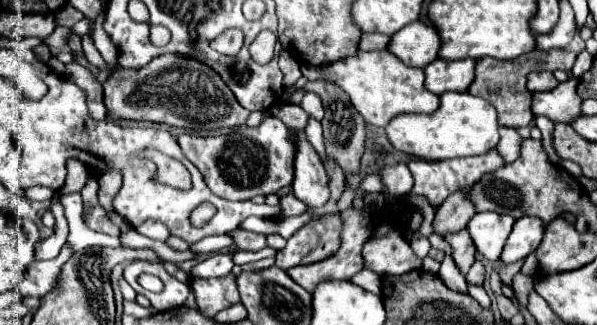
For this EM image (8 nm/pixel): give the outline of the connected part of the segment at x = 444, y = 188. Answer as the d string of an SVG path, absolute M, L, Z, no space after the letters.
M491 149L483 155L477 155L477 157L457 157L457 159L447 159L447 161L413 159L413 161L409 161L409 169L411 169L413 179L415 179L415 185L413 185L411 193L425 195L431 201L431 205L441 205L457 189L463 189L463 187L469 187L469 185L477 183L483 173L497 171L503 165L505 165L505 161L503 161L501 155L497 155L495 149Z

